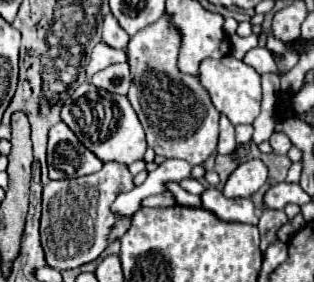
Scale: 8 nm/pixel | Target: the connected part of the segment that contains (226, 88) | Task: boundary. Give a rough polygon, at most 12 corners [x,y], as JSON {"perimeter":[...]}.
{"perimeter":[[233,55],[203,61],[199,81],[233,125],[261,113],[261,77]]}

